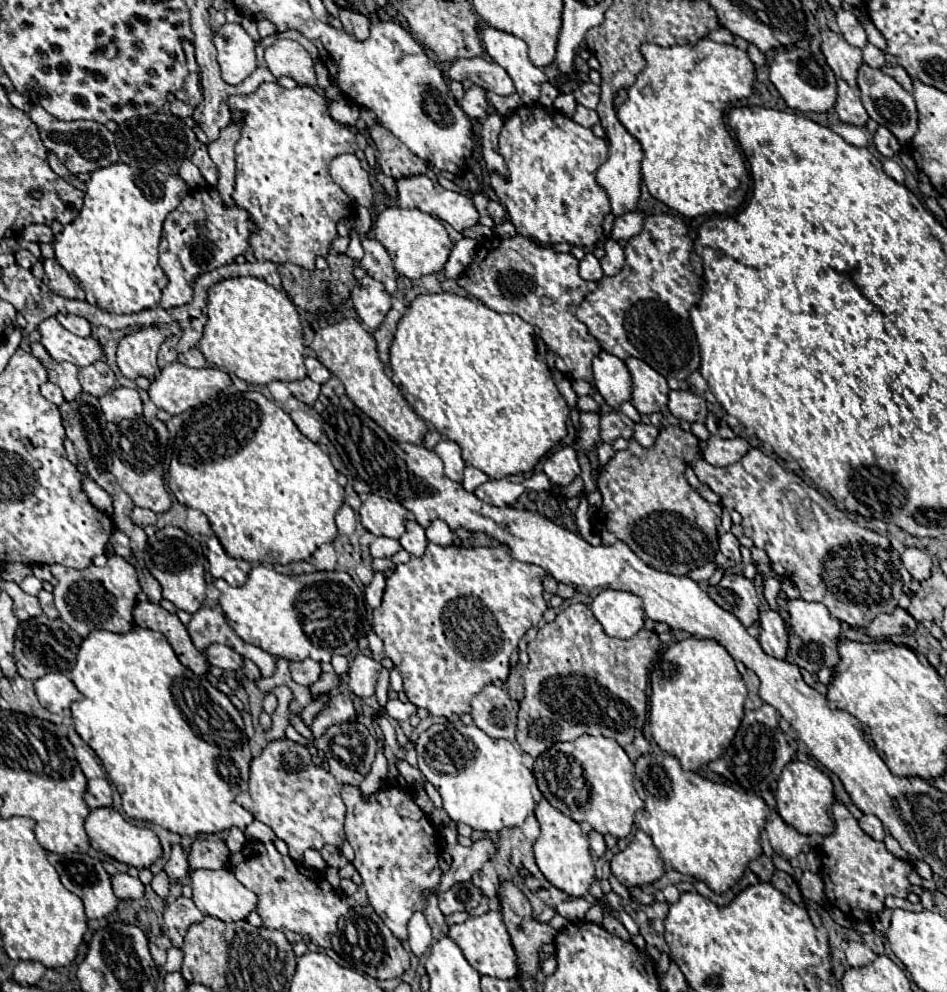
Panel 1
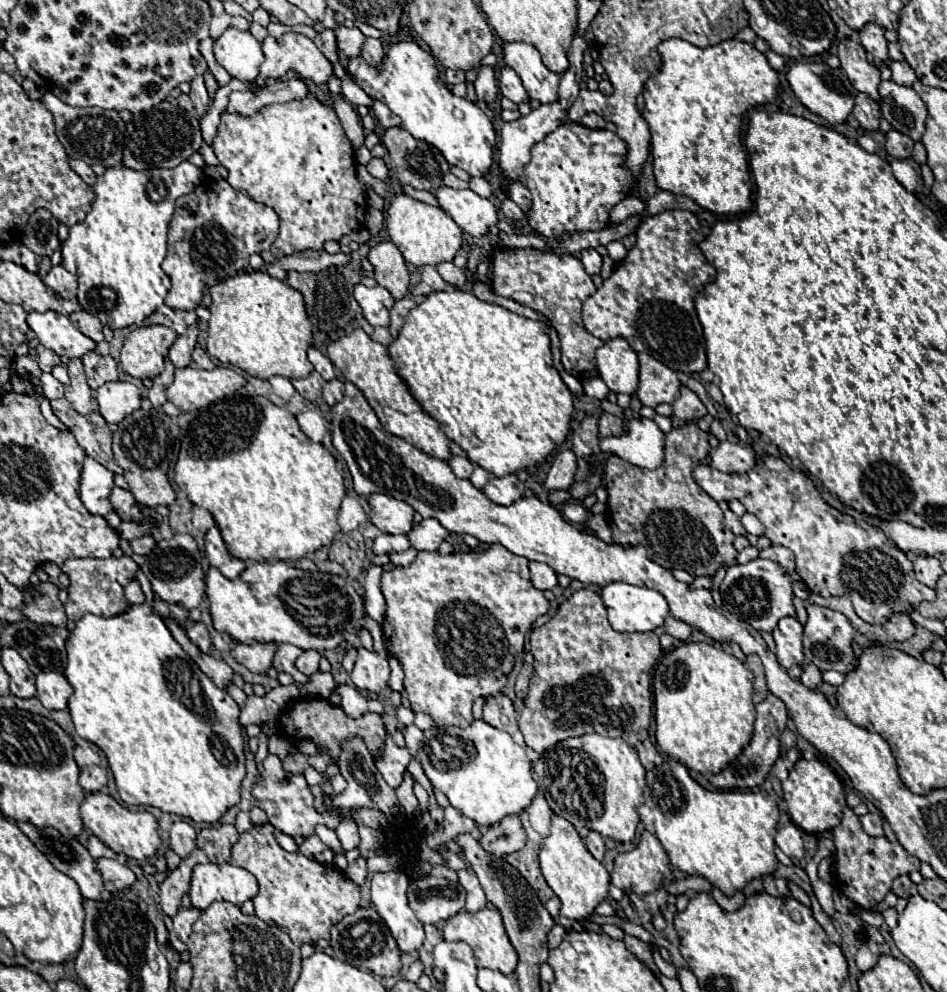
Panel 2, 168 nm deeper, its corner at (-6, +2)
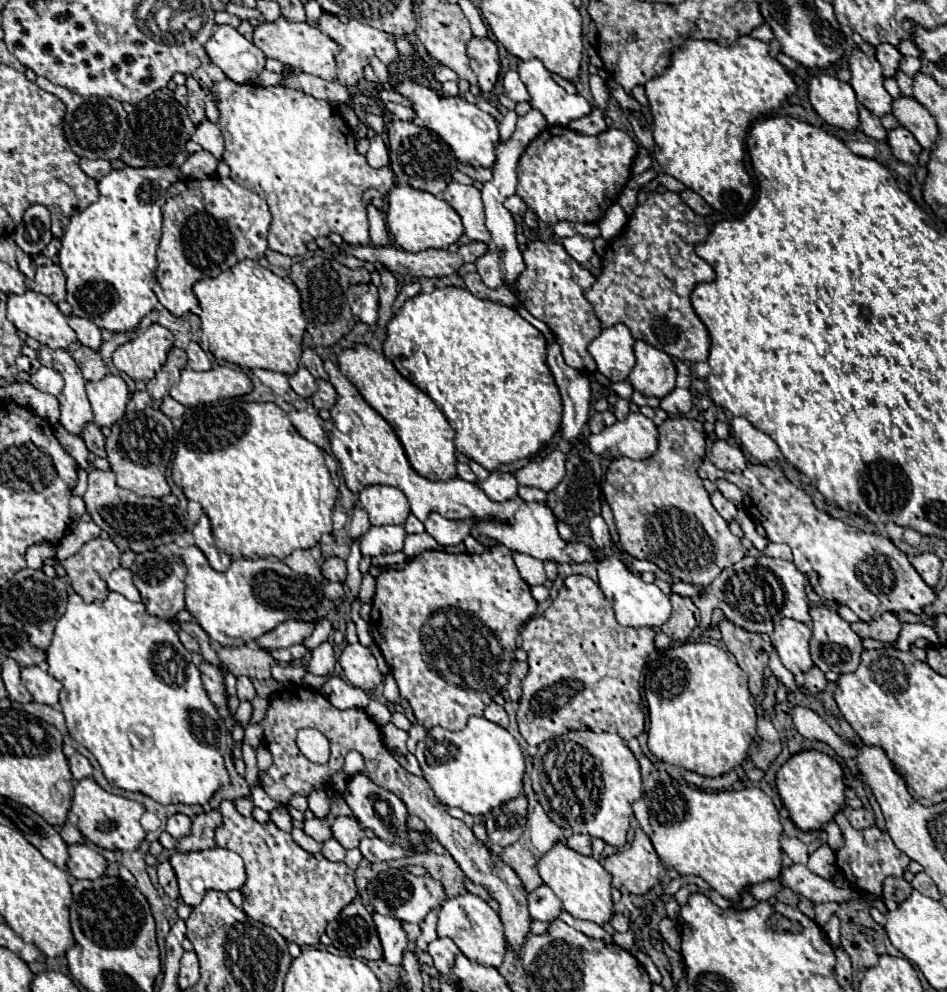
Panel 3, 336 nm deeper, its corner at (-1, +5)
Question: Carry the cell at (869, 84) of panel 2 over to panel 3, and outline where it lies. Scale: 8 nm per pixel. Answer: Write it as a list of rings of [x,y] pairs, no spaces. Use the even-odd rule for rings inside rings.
[[[856,48],[848,58],[848,68],[852,74],[850,84],[858,96],[858,102],[876,116],[888,114],[892,110],[892,96],[884,90],[882,68],[878,60],[874,56],[866,56],[860,48]]]

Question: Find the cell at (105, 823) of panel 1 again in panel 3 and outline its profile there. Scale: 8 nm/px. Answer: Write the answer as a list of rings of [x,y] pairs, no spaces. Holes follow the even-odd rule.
[[[92,778],[80,780],[74,786],[72,814],[78,816],[80,832],[100,848],[122,850],[122,852],[136,850],[140,846],[140,842],[146,838],[146,832],[140,824],[140,818],[144,812],[146,812],[146,808],[140,802],[128,800],[122,796],[114,796],[114,794],[102,790]]]

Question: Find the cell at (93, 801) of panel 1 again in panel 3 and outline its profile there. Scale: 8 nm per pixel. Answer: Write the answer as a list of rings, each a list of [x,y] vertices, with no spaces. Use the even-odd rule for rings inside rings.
[[[76,754],[68,762],[70,762],[70,770],[72,770],[72,776],[74,776],[76,782],[82,780],[82,778],[90,778],[92,776],[92,764],[90,764],[90,760],[86,756]]]

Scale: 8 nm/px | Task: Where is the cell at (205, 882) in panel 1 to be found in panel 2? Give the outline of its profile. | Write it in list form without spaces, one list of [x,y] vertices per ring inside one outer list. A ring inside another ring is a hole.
[[[199,863],[193,867],[189,897],[193,907],[207,909],[213,901],[231,901],[243,905],[257,893],[257,879],[243,867],[231,863]]]

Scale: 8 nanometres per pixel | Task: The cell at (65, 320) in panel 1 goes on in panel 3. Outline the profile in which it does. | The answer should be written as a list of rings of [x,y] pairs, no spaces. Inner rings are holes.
[[[68,316],[68,324],[70,328],[76,332],[78,336],[78,342],[82,346],[88,346],[92,350],[98,350],[100,344],[102,344],[102,338],[100,338],[100,328],[88,320],[88,318],[78,318],[78,316]]]

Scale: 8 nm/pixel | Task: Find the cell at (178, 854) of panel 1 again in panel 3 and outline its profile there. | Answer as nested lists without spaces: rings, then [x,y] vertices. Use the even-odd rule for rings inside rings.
[[[174,814],[168,818],[168,824],[166,824],[166,832],[180,840],[184,836],[188,836],[192,832],[192,820],[186,816],[186,814]]]

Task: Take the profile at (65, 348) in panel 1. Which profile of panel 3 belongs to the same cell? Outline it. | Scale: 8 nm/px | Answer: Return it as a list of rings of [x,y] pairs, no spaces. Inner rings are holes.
[[[28,290],[24,296],[8,296],[8,320],[52,350],[68,350],[78,342],[76,332],[68,326],[58,306],[34,290]]]

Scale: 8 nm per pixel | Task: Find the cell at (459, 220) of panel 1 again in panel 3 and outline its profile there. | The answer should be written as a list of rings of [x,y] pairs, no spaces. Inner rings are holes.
[[[458,182],[448,184],[442,198],[456,210],[456,214],[462,218],[464,232],[470,240],[490,242],[490,232],[484,226],[484,204],[480,198],[480,190],[474,186],[464,186]]]

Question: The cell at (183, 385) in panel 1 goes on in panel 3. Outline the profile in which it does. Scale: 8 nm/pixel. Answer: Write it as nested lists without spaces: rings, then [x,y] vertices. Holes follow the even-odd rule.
[[[214,366],[206,372],[194,372],[184,368],[178,384],[170,388],[170,396],[184,406],[198,406],[222,398],[234,398],[248,394],[252,390],[252,380],[234,368]]]

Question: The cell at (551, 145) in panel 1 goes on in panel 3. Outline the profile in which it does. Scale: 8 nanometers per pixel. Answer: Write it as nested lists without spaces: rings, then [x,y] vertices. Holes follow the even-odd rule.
[[[550,126],[536,140],[528,144],[526,152],[518,160],[516,194],[536,212],[540,222],[552,228],[562,220],[580,222],[580,224],[596,224],[606,214],[606,210],[616,202],[616,192],[620,196],[620,192],[624,190],[630,178],[630,170],[632,170],[632,162],[636,154],[638,154],[636,142],[626,132],[616,130],[616,128],[610,128],[602,132],[600,136],[588,136],[588,134],[580,134],[564,126]]]

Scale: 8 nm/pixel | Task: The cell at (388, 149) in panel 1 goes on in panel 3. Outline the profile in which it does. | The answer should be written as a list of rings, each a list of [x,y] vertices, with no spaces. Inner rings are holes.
[[[392,120],[388,124],[388,154],[390,154],[390,168],[394,170],[396,178],[406,180],[416,190],[424,190],[438,196],[452,180],[448,164],[454,162],[454,156],[450,148],[446,148],[446,144],[438,138],[436,132],[418,128],[412,122]]]

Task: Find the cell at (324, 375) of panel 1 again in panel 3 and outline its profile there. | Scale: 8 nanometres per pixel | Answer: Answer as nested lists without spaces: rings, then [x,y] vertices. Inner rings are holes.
[[[304,348],[304,352],[302,352],[302,364],[306,368],[310,368],[310,372],[312,372],[314,378],[328,378],[326,372],[324,372],[324,368],[322,368],[322,358],[316,354],[316,350]]]

